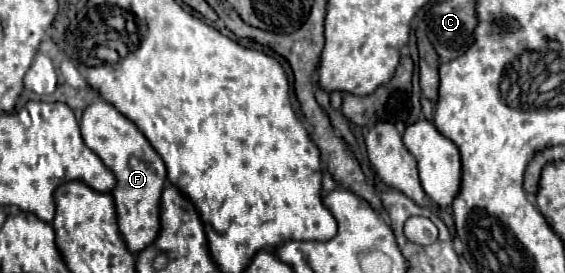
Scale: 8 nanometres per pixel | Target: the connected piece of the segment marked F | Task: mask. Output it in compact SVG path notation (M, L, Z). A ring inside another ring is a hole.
M98 99L86 107L80 119L82 139L92 149L102 163L114 173L116 187L112 189L112 197L116 203L118 229L130 253L140 253L148 247L158 231L160 231L160 193L166 181L166 167L160 155L152 149L148 139L138 131L138 127L128 121L122 113L118 113L110 103ZM96 103L96 105L94 105Z

